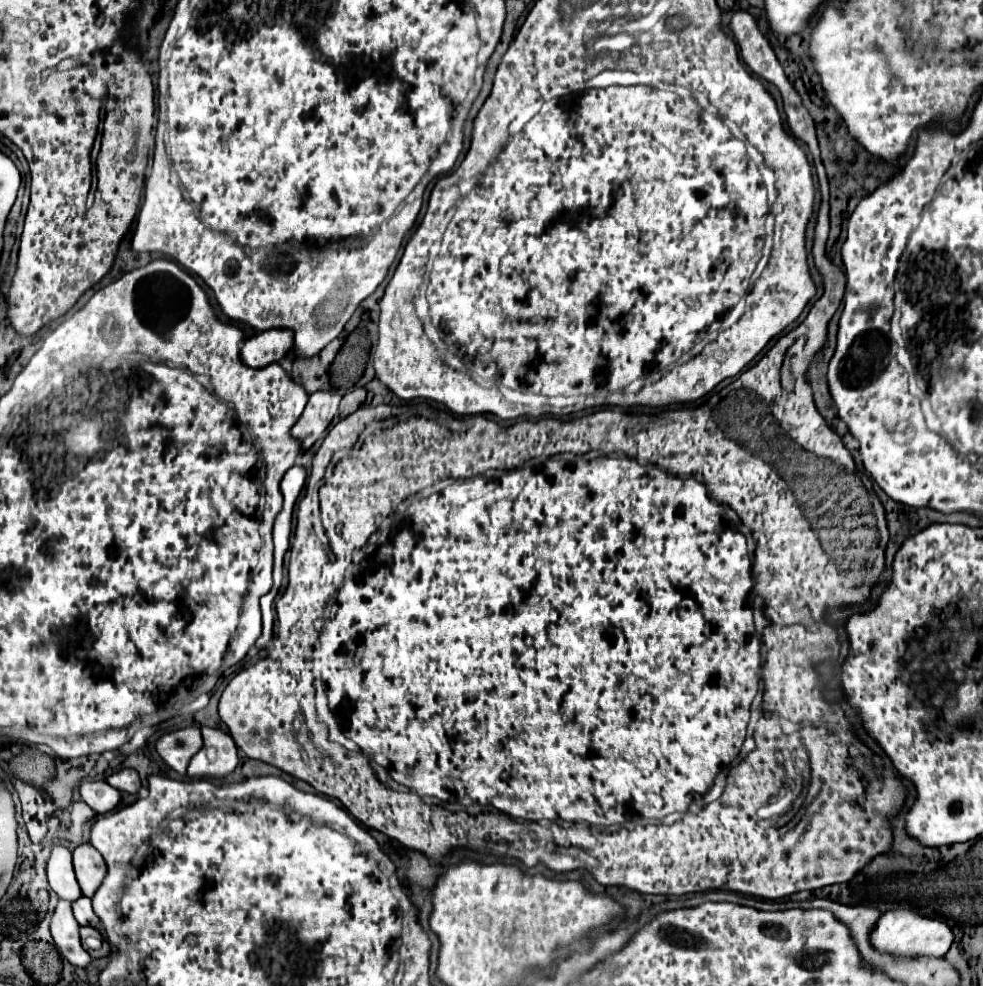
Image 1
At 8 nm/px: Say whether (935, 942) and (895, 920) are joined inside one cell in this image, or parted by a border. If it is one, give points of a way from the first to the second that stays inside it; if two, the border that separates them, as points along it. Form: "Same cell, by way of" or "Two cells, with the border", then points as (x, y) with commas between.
Same cell, by way of (919, 927)

